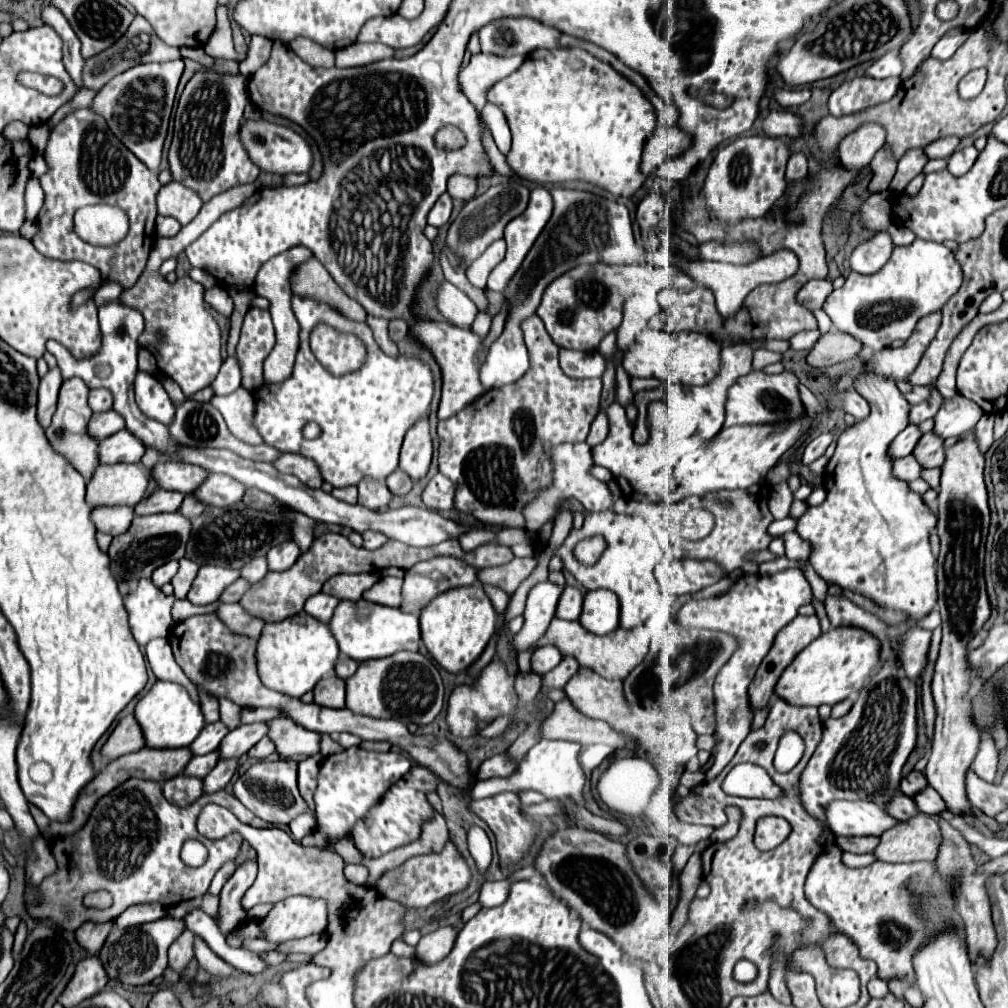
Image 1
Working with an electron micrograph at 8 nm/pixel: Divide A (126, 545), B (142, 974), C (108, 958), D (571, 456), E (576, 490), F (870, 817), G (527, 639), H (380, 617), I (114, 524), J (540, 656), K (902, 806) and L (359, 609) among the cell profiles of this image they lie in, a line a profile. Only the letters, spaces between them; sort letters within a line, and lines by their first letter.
A
B C
D E
F
G
H L
I
J
K

